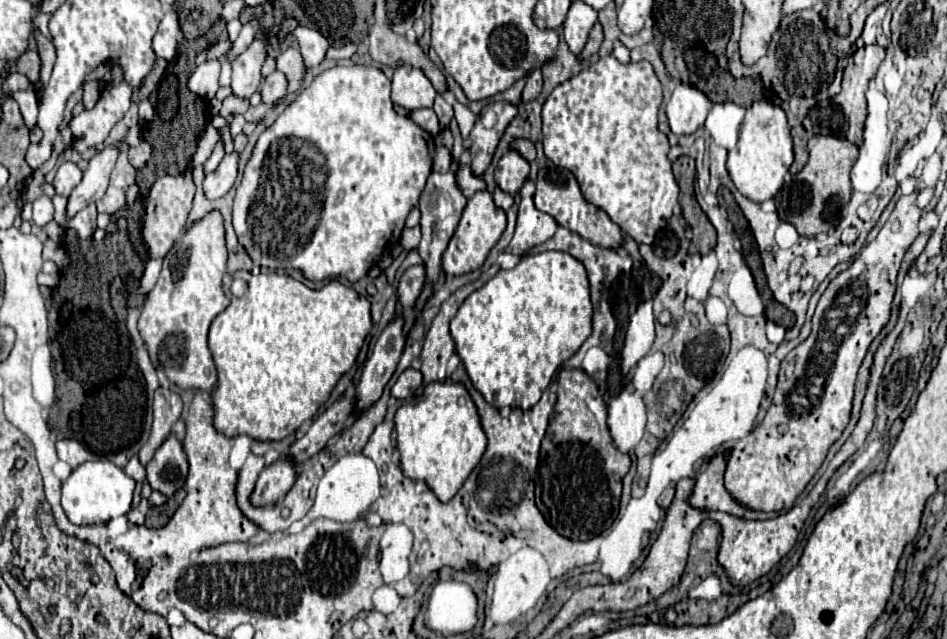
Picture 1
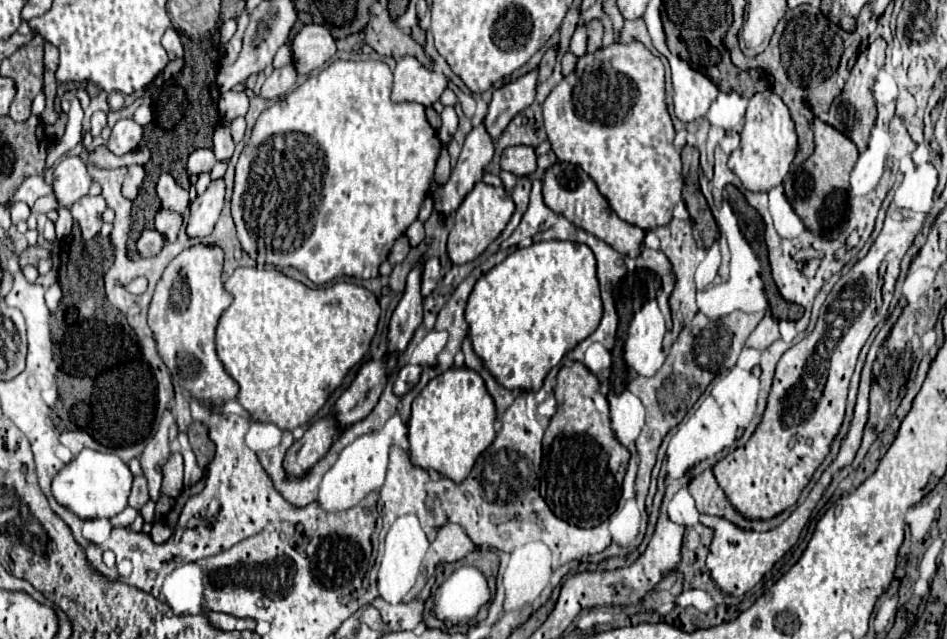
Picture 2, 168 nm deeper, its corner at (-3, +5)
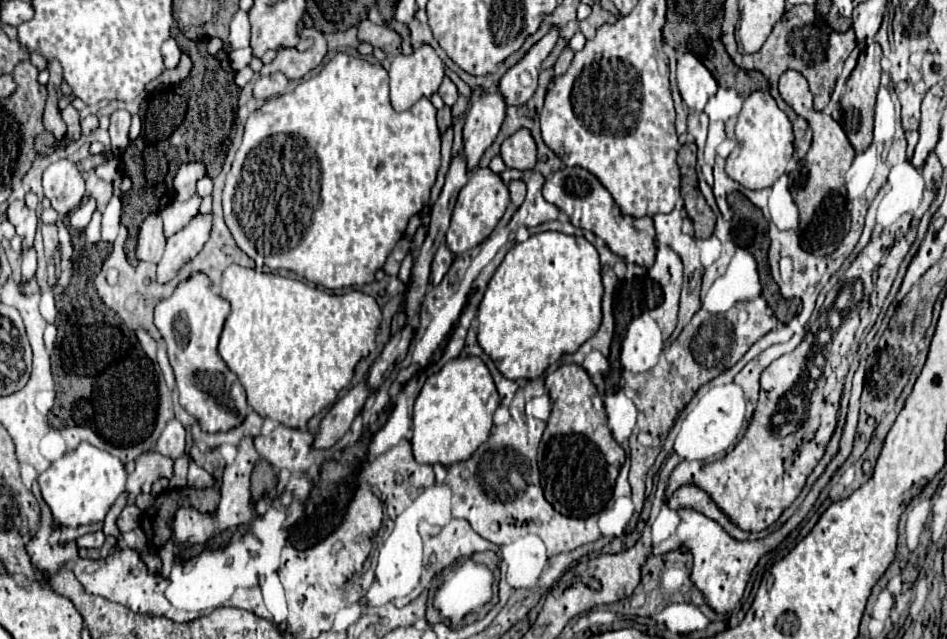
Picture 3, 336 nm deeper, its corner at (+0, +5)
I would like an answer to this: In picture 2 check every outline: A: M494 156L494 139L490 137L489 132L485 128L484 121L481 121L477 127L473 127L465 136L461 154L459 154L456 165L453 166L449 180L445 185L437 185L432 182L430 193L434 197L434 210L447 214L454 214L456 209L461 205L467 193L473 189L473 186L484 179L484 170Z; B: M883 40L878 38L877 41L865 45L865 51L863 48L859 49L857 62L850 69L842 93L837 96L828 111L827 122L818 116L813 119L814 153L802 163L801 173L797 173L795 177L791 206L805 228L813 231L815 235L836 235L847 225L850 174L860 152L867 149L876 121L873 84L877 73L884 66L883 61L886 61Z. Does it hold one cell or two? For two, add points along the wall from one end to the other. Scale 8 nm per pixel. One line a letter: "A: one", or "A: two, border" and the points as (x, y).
A: one
B: two, border (825, 122), (842, 132), (860, 151)

